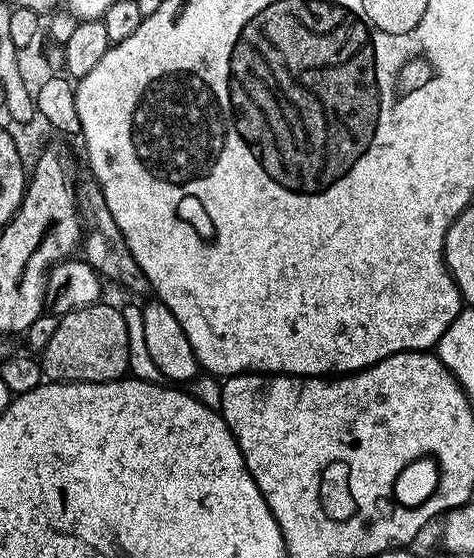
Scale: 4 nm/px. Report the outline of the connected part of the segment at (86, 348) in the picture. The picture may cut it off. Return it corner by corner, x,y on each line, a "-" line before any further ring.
96,304
77,308
73,312
62,315
57,324
57,332
49,344
41,351
41,365
44,379
52,382
114,382
128,373
129,360
129,328
125,328
125,316
117,305
103,306

